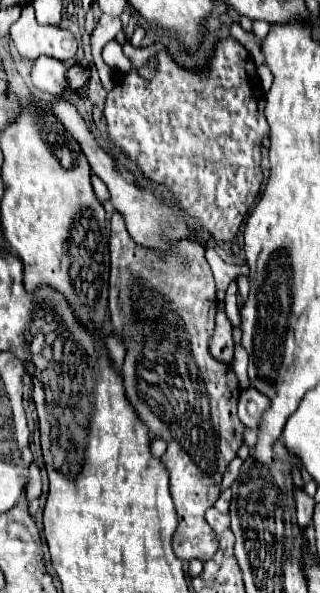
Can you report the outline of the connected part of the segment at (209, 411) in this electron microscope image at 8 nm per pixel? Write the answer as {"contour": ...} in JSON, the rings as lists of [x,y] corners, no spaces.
{"contour":[[[114,211],[112,221],[110,221],[110,317],[112,317],[112,327],[116,333],[122,333],[122,341],[126,343],[126,359],[122,365],[122,381],[124,381],[124,389],[126,389],[126,399],[128,403],[134,407],[138,419],[148,427],[148,437],[150,441],[154,439],[164,439],[168,443],[166,453],[162,455],[162,465],[166,467],[168,475],[170,475],[170,491],[172,491],[172,499],[176,505],[176,513],[178,513],[178,527],[176,533],[172,537],[172,547],[176,557],[190,561],[190,559],[200,559],[200,561],[208,561],[214,551],[216,551],[216,537],[214,531],[210,529],[210,525],[206,525],[204,513],[208,507],[214,505],[214,501],[220,495],[220,481],[224,475],[226,465],[236,457],[238,449],[244,445],[244,433],[246,433],[246,425],[240,421],[238,413],[236,413],[236,405],[238,405],[238,395],[240,395],[240,385],[238,385],[238,377],[232,369],[232,365],[216,361],[216,357],[212,357],[210,349],[208,349],[208,341],[212,337],[212,329],[214,329],[214,317],[218,311],[218,299],[216,299],[216,285],[214,285],[214,277],[212,277],[212,269],[204,257],[204,245],[196,245],[196,241],[188,243],[188,241],[172,241],[172,245],[168,245],[170,249],[164,253],[158,253],[154,249],[148,249],[144,245],[136,245],[136,241],[132,241],[132,237],[128,237],[128,229],[124,225],[124,219],[120,217],[120,213]]]}

